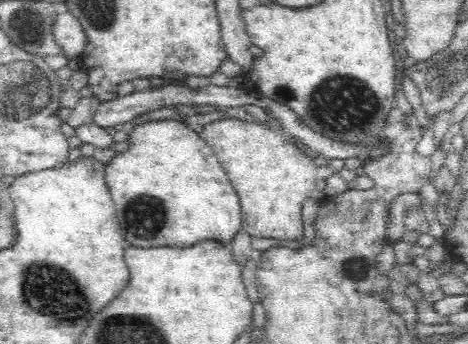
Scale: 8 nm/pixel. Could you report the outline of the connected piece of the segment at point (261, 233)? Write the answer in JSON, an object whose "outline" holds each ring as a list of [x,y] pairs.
{"outline":[[[222,115],[218,120],[208,123],[199,135],[210,146],[238,193],[243,212],[242,231],[252,238],[300,241],[303,226],[301,210],[304,201],[317,195],[315,189],[319,181],[318,166],[314,164],[312,155],[301,147],[296,147],[285,134],[278,133],[266,125]]]}

